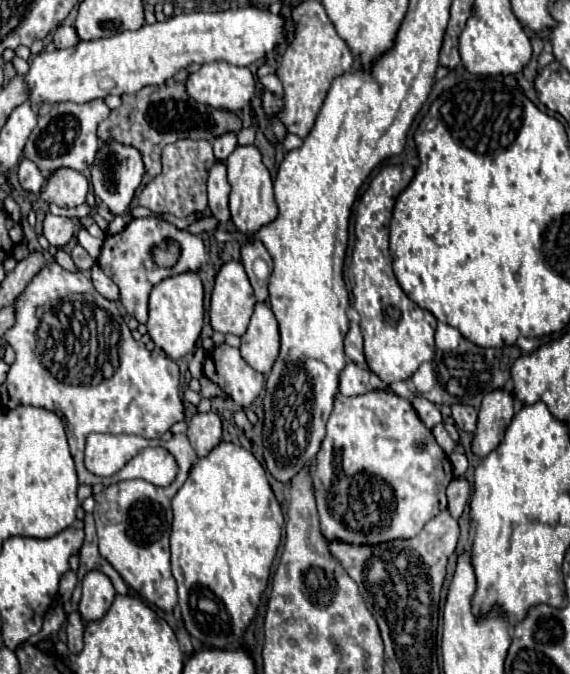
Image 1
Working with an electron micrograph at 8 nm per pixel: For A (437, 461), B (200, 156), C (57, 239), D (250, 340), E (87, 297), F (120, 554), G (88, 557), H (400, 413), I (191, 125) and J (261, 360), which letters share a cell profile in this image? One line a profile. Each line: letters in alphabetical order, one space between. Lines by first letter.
A H
B
C
D J
E
F
G
I

